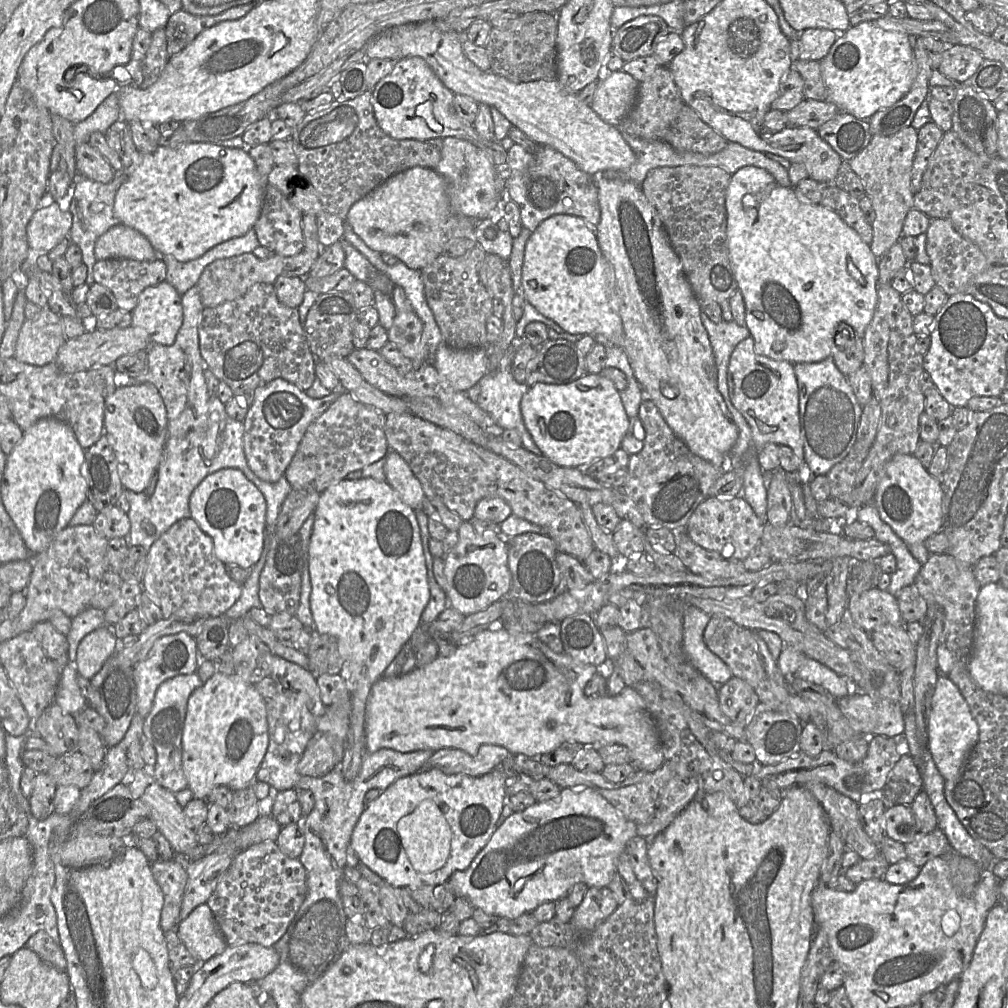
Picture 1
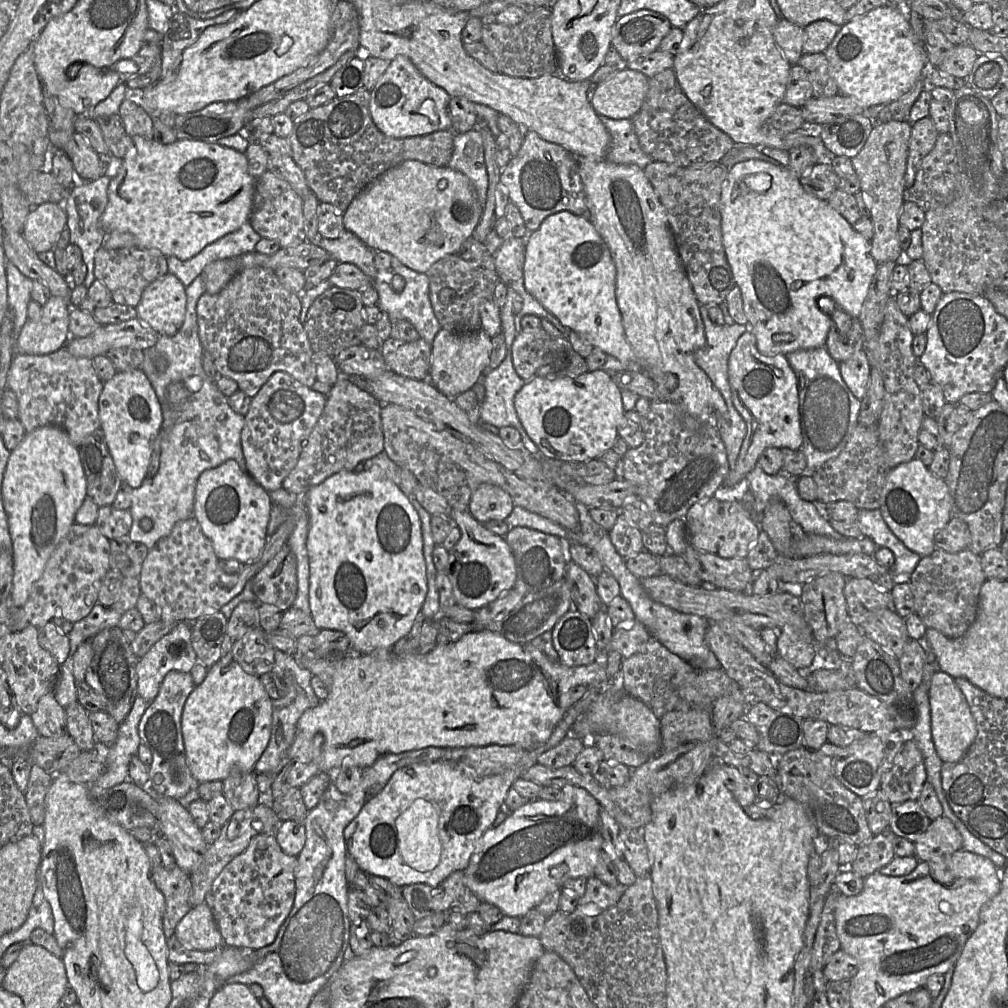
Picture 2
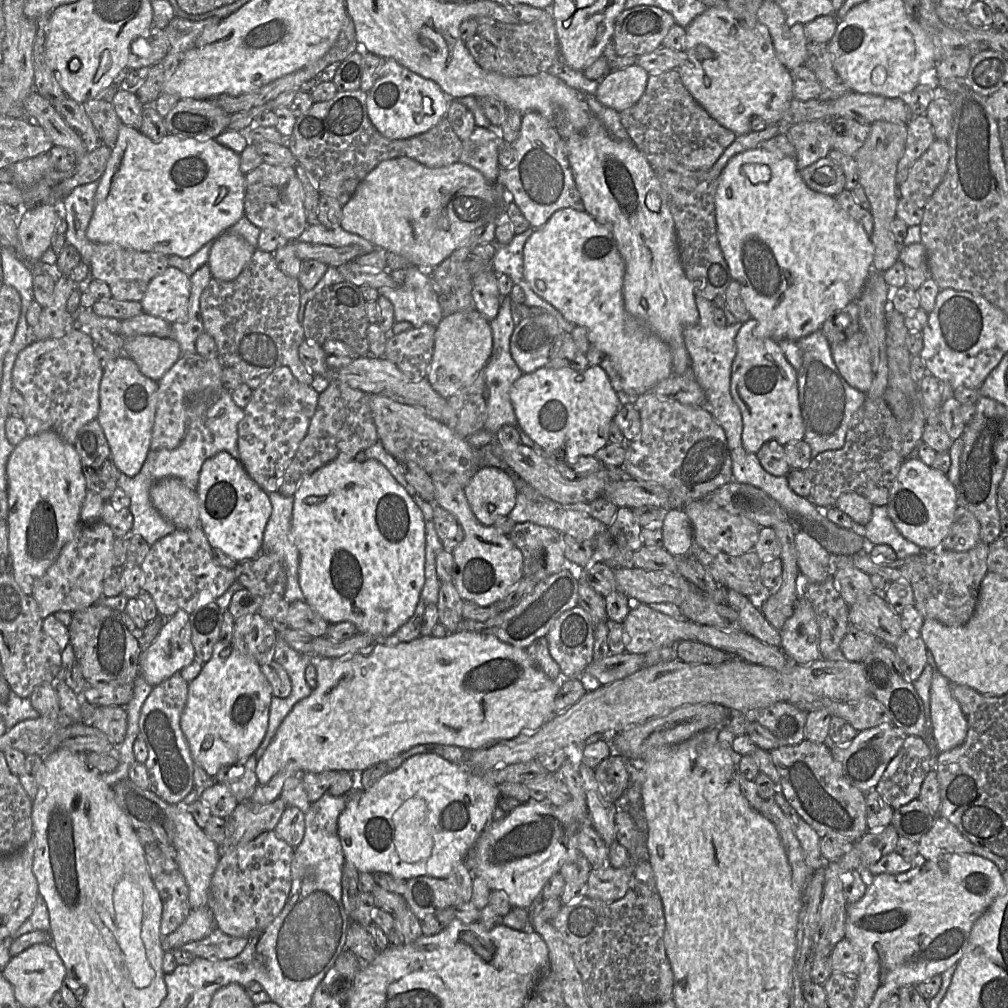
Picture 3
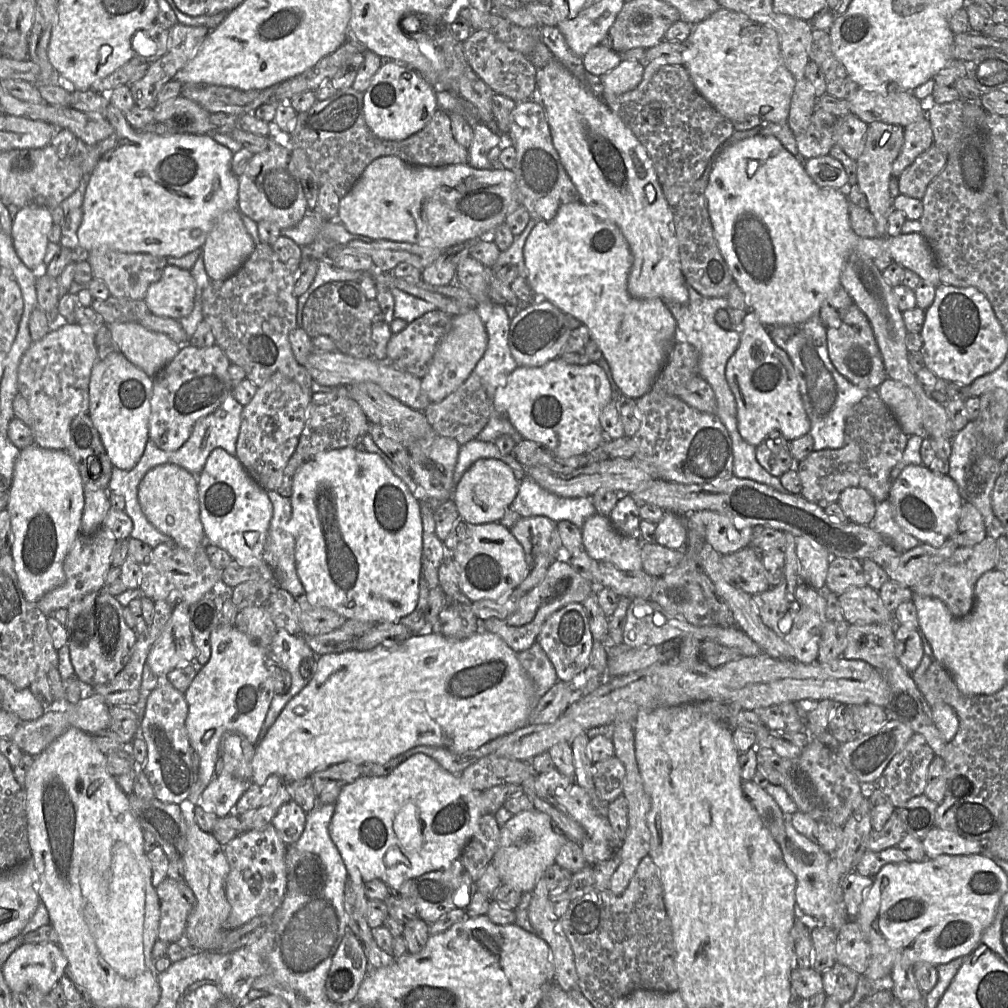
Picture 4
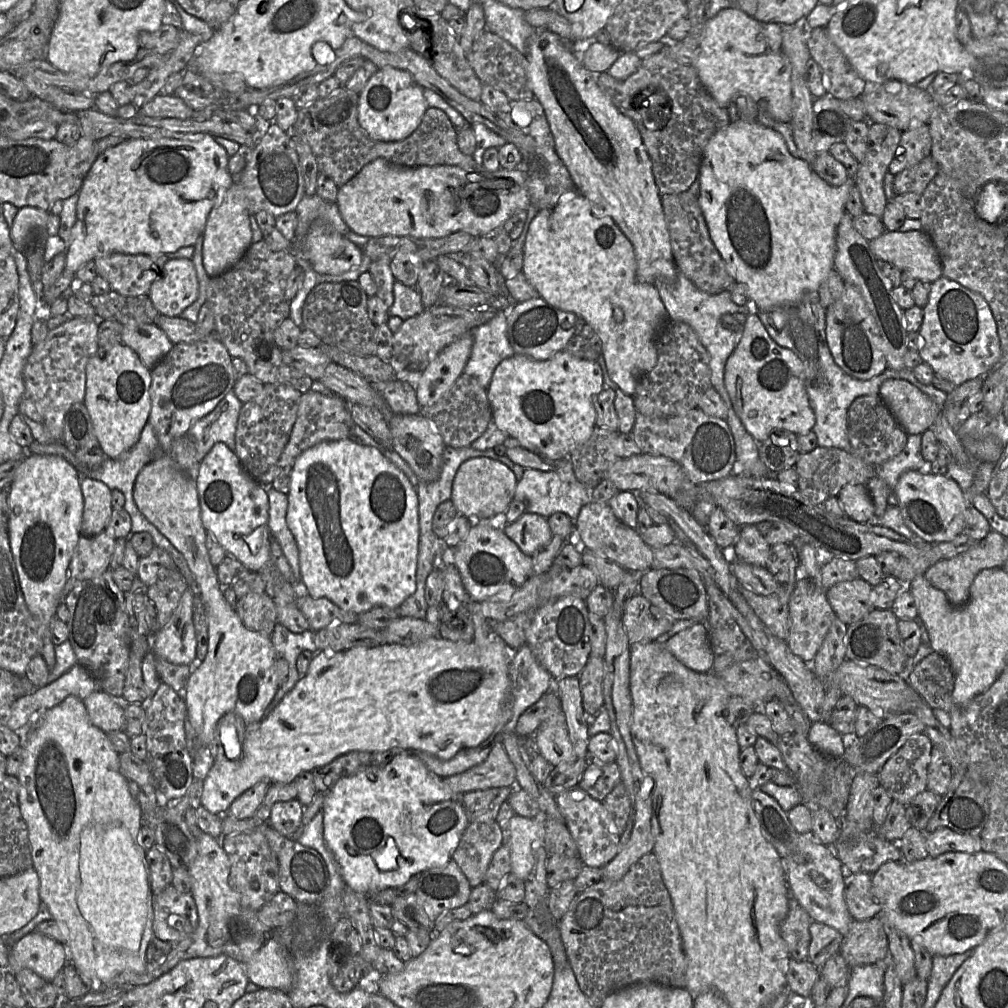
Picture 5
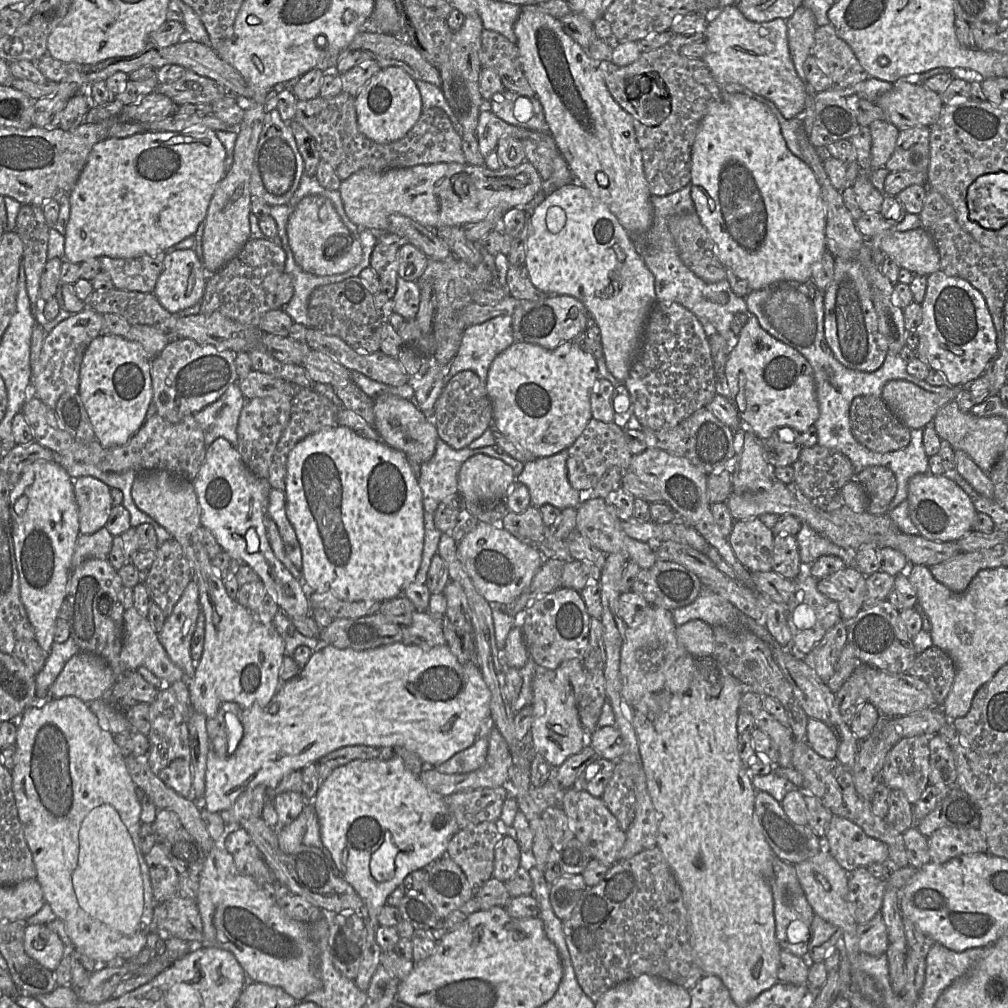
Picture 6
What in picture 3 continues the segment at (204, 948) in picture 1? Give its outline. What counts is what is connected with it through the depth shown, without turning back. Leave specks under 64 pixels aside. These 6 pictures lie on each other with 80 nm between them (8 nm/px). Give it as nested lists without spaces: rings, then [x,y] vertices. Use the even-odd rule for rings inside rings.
[[[209,906],[191,909],[187,918],[174,932],[162,937],[162,948],[165,952],[171,951],[184,944],[203,939],[215,928],[217,927]]]

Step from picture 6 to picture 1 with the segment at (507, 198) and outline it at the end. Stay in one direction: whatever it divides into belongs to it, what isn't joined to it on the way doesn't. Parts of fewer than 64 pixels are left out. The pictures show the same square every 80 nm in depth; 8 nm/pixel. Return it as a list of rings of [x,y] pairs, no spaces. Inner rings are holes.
[[[416,166],[391,176],[355,202],[345,221],[372,250],[391,254],[410,269],[421,271],[442,255],[444,247],[450,239],[470,238],[476,240],[475,227],[481,220],[453,214],[445,178],[435,169]]]

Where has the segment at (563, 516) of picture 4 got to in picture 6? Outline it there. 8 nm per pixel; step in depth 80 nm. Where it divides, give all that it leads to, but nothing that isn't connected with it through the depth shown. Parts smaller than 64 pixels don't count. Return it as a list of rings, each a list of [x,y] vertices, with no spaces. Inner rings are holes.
[[[568,449],[549,457],[524,463],[516,480],[524,484],[530,493],[531,505],[537,508],[545,504],[565,508],[578,508],[580,491],[572,488],[567,475]]]

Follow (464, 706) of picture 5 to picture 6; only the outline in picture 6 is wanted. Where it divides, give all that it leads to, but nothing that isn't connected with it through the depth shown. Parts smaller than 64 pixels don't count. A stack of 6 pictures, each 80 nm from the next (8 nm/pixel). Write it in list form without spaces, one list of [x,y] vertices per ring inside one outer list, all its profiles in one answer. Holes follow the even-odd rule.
[[[396,642],[369,650],[340,650],[333,646],[324,646],[312,654],[307,664],[300,668],[299,672],[293,678],[289,680],[279,680],[277,692],[267,706],[261,707],[257,704],[253,704],[251,707],[242,710],[240,721],[243,727],[243,734],[236,750],[232,754],[227,752],[227,722],[226,717],[223,718],[223,714],[225,713],[221,707],[218,709],[217,715],[214,718],[218,719],[221,724],[221,734],[217,735],[215,739],[212,739],[212,743],[208,738],[205,788],[200,805],[210,812],[220,813],[223,810],[229,809],[236,799],[245,791],[258,785],[265,786],[269,791],[272,791],[289,773],[295,770],[302,770],[308,764],[316,763],[328,753],[346,746],[365,745],[377,748],[399,746],[416,753],[424,764],[437,766],[447,761],[454,754],[469,748],[475,743],[480,729],[482,728],[482,724],[487,718],[491,718],[489,706],[490,699],[491,693],[483,680],[479,666],[474,663],[459,663],[447,644],[439,646],[421,646]]]

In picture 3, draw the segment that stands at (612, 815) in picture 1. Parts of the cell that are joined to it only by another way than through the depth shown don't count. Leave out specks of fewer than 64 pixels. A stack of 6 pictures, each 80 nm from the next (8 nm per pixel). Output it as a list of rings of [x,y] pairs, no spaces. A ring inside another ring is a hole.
[[[569,758],[562,764],[558,773],[570,792],[570,799],[564,805],[556,806],[552,803],[541,803],[530,800],[516,807],[513,811],[499,821],[486,825],[476,841],[477,866],[475,876],[482,877],[493,890],[502,890],[507,893],[512,907],[527,909],[541,896],[546,882],[552,875],[560,872],[567,862],[575,861],[579,854],[578,832],[582,824],[592,824],[588,814],[587,797],[582,778],[579,774],[579,763]]]

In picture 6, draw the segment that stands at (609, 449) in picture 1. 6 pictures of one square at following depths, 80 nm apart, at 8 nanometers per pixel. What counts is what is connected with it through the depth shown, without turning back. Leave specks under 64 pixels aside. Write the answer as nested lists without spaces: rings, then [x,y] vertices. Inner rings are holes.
[[[515,341],[495,357],[488,370],[485,387],[492,404],[492,425],[531,452],[536,459],[553,456],[568,449],[591,420],[590,395],[599,377],[597,360],[574,341],[565,342],[552,350]]]

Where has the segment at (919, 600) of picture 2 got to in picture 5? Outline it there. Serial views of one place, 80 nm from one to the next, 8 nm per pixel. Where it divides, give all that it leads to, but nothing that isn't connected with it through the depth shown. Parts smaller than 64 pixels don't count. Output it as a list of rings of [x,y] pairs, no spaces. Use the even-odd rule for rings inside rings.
[[[991,531],[987,537],[969,550],[953,557],[937,562],[924,574],[928,582],[943,591],[954,606],[962,606],[969,601],[970,586],[975,577],[984,569],[1001,568],[1005,560],[1005,537]]]

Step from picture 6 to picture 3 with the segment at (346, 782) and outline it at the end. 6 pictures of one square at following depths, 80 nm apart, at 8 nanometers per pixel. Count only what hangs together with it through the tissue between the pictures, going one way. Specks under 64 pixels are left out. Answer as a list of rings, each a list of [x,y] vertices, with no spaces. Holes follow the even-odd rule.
[[[416,754],[382,776],[370,788],[349,791],[345,809],[337,823],[345,861],[352,863],[359,873],[384,872],[394,879],[408,881],[420,876],[447,878],[476,843],[500,798],[498,785],[485,782],[468,768],[437,754]]]

